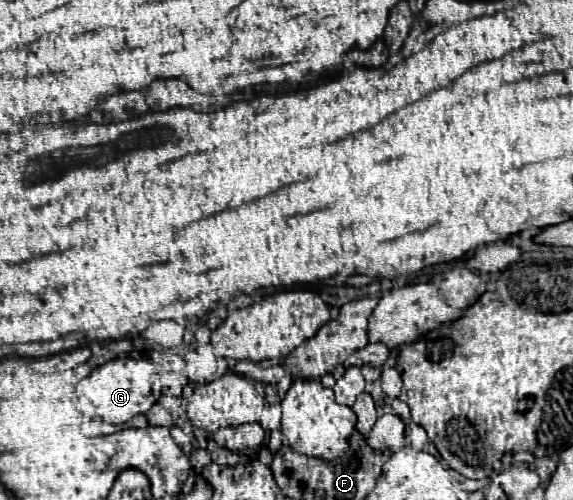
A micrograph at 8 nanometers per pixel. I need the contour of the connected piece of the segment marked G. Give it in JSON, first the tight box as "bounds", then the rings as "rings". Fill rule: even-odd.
{"bounds":[76,358,164,426],"rings":[[[116,358],[102,366],[96,366],[90,376],[78,382],[76,390],[78,408],[84,420],[110,426],[120,426],[138,414],[146,414],[164,396],[160,384],[160,368],[146,358]]]}

